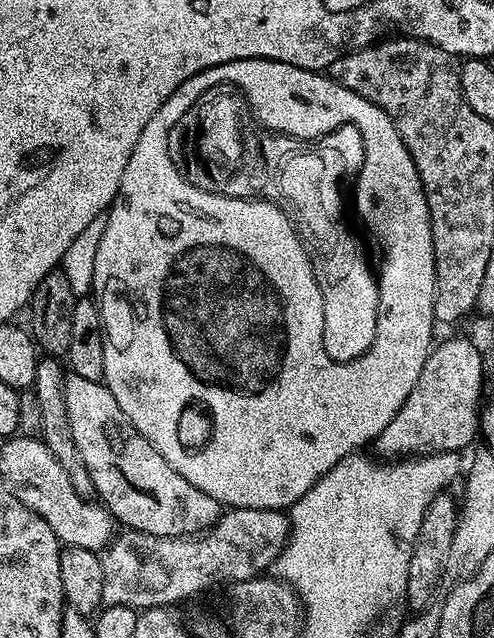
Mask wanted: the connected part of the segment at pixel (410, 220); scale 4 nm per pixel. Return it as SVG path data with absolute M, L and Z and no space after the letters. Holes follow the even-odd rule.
M239 59L223 63L217 67L211 67L205 71L199 71L194 77L182 81L162 105L158 105L158 113L146 121L146 129L138 137L138 145L134 145L134 153L130 153L130 161L126 161L126 173L122 173L122 181L118 185L118 193L114 197L111 207L106 212L106 233L102 233L102 242L98 244L98 254L94 257L94 281L92 291L100 309L100 319L104 323L104 386L114 393L114 401L126 413L126 417L158 449L162 457L190 485L202 489L214 501L218 501L225 508L249 507L256 510L290 509L317 483L338 461L346 456L359 452L364 446L371 444L390 425L394 413L410 397L410 389L414 389L414 381L418 381L418 373L422 373L422 365L426 365L428 352L434 346L432 339L432 327L436 323L434 317L434 293L436 292L436 266L434 265L434 241L430 229L430 213L426 205L426 197L422 189L422 181L418 177L418 169L402 141L398 137L398 129L394 129L394 121L378 109L366 97L358 97L350 89L338 85L327 74L319 71L307 71L298 69L294 65L286 65L282 61L273 59ZM215 83L237 83L240 86L239 94L246 100L247 106L256 114L260 123L265 123L272 133L279 133L284 137L291 137L296 141L316 141L323 135L339 129L347 123L353 123L358 127L362 135L362 144L365 145L365 159L362 161L360 174L357 176L354 190L362 202L368 203L368 211L372 214L372 223L380 230L384 238L384 272L379 272L378 282L380 288L380 304L377 307L377 335L376 340L367 352L362 362L356 366L346 363L336 363L326 353L322 345L323 329L323 297L319 291L318 281L312 272L309 257L297 235L292 220L287 214L279 211L281 208L275 202L265 201L260 197L246 199L234 199L230 195L213 193L211 190L203 191L195 187L187 178L179 175L177 160L174 158L173 148L168 148L174 139L177 123L180 118L187 116L192 107L195 108L209 94ZM360 378L366 380L366 387L360 384Z

